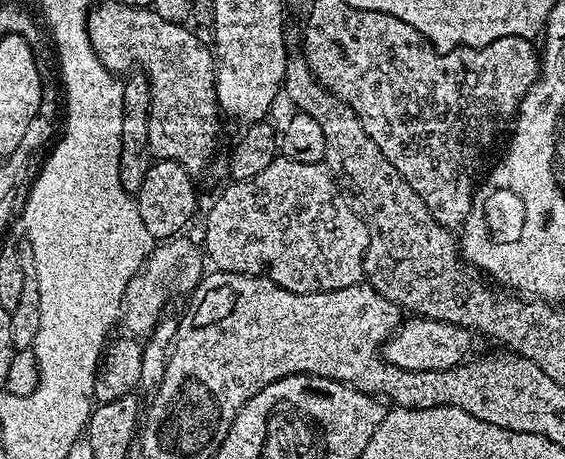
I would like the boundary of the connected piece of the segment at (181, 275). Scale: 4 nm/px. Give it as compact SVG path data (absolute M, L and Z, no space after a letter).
M177 235L157 244L144 265L130 279L124 292L124 304L121 306L120 319L129 334L136 337L147 336L165 314L164 308L175 297L191 294L206 272L206 257L201 246L188 238Z

